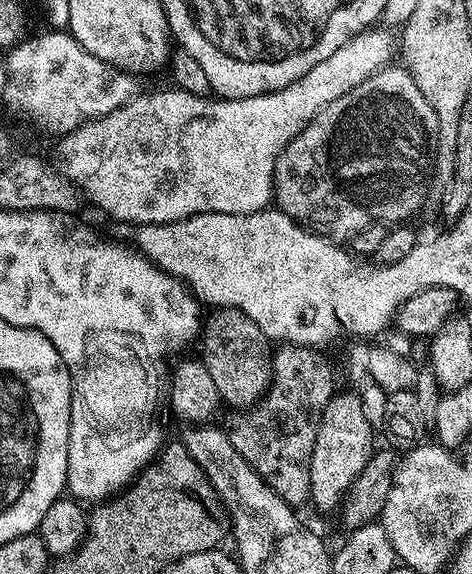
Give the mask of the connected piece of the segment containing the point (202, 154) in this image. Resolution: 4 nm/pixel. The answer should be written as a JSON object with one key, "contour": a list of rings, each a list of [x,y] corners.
{"contour":[[[368,29],[362,31],[360,35],[354,35],[349,42],[341,45],[341,49],[337,49],[337,53],[333,53],[330,57],[325,57],[325,61],[321,61],[321,65],[313,65],[313,69],[309,69],[309,73],[305,73],[305,77],[301,77],[297,81],[285,85],[285,89],[281,89],[280,91],[270,91],[264,95],[245,97],[244,99],[224,99],[222,97],[202,99],[201,97],[193,97],[193,93],[185,93],[178,89],[170,89],[171,91],[151,91],[148,95],[136,93],[117,109],[105,113],[99,119],[88,119],[86,122],[79,124],[79,126],[72,128],[68,135],[62,136],[58,140],[60,149],[67,151],[67,171],[65,170],[65,178],[68,183],[78,188],[84,200],[87,198],[93,206],[100,207],[105,214],[112,215],[113,218],[120,219],[123,223],[135,223],[134,225],[142,225],[144,223],[176,223],[182,219],[188,219],[201,213],[252,215],[254,211],[264,210],[273,199],[274,163],[276,156],[282,151],[284,144],[320,108],[324,107],[326,103],[340,96],[341,93],[348,92],[349,89],[360,84],[361,81],[374,74],[379,68],[386,67],[392,62],[393,39],[391,43],[390,37],[386,35],[386,33],[388,34],[386,30],[383,30],[384,32],[375,30]]]}

